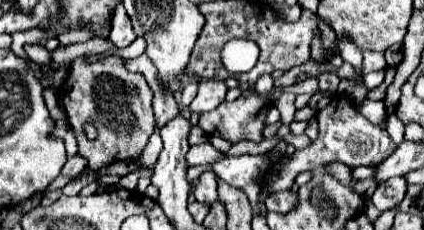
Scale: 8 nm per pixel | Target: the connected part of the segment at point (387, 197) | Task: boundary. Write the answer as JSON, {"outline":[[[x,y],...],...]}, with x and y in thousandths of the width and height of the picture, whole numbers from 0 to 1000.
{"outline":[[[934,765],[929,783],[915,783],[910,800],[896,800],[877,852],[877,878],[882,896],[906,922],[906,913],[925,913],[934,904],[948,861],[953,861],[953,835],[958,835],[958,783]]]}

